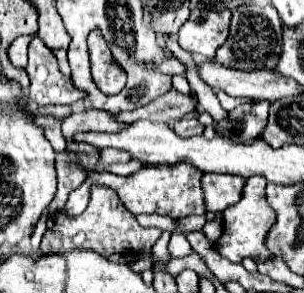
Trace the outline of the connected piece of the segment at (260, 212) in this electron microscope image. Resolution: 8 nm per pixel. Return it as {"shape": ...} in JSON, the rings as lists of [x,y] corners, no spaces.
{"shape":[[[250,177],[246,183],[246,193],[244,193],[242,201],[238,201],[236,205],[222,211],[224,231],[222,231],[220,239],[216,241],[216,251],[232,263],[241,263],[244,257],[252,257],[254,261],[270,261],[272,259],[270,251],[266,249],[266,235],[276,221],[276,213],[266,201],[264,187],[266,187],[264,177]]]}

